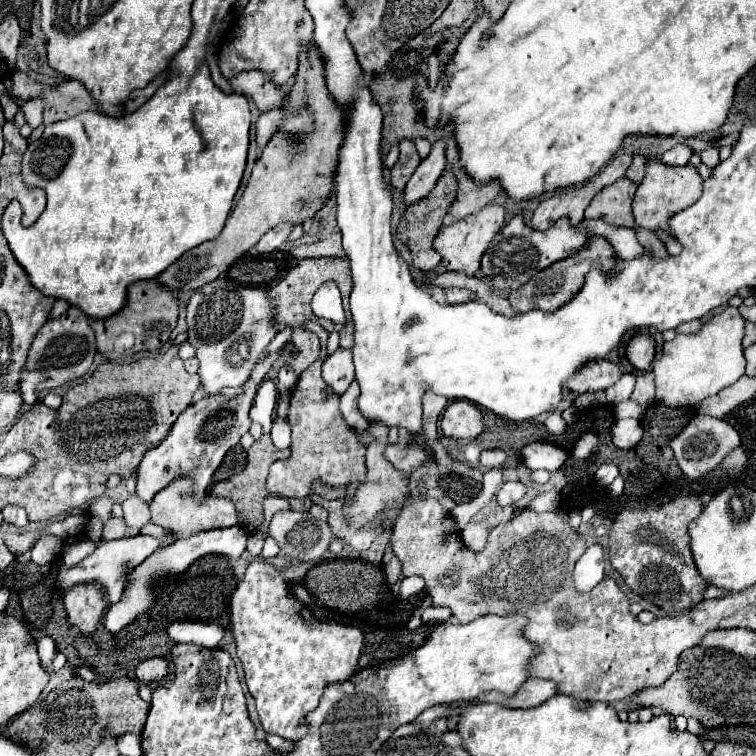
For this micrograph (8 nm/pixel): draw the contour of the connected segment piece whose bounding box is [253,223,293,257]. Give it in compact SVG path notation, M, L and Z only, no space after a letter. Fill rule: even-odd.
M281 223L281 225L273 227L271 231L267 231L267 233L259 239L259 243L255 245L253 255L255 255L255 257L265 257L265 255L269 255L271 251L275 251L275 249L287 239L287 235L291 233L291 229L293 229L291 223Z

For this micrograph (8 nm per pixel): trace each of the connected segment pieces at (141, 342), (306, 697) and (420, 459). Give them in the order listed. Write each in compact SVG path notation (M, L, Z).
M157 279L137 281L129 285L127 297L129 299L127 299L125 309L121 309L117 315L109 319L99 319L99 321L91 319L91 327L97 335L97 349L103 357L109 357L111 361L125 359L139 351L161 349L169 341L169 335L177 325L177 317L179 317L177 297L171 289L161 285Z
M253 561L247 567L245 579L233 591L231 633L237 643L237 655L245 669L247 687L257 701L257 713L263 729L289 741L295 741L307 733L307 725L301 725L301 721L309 711L317 709L325 687L329 683L347 681L355 673L365 641L363 633L357 627L317 621L313 613L309 613L303 603L291 595L283 573L273 565L261 561Z
M387 445L383 455L395 469L405 473L413 473L423 463L433 463L433 457L429 457L427 451L413 445Z

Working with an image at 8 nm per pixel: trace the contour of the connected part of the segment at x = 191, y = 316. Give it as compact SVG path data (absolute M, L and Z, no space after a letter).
M217 279L213 283L203 285L191 295L187 303L187 333L189 333L187 341L197 349L197 359L199 359L197 375L207 395L217 395L223 387L239 387L249 379L255 359L275 337L273 325L269 323L271 317L273 317L273 309L269 307L265 287L241 287L231 279Z

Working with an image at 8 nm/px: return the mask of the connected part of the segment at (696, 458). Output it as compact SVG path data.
M695 415L687 427L677 435L675 441L669 443L675 459L681 467L681 471L689 477L689 479L697 479L709 471L713 471L733 449L737 449L741 445L739 433L723 419L715 419L709 415Z

